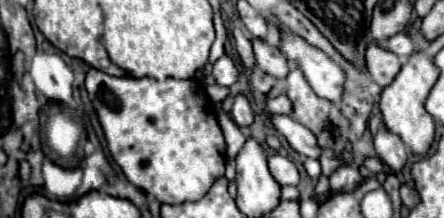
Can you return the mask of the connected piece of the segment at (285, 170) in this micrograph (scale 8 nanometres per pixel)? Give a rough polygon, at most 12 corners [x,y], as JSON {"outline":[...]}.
{"outline":[[278,153],[268,157],[272,177],[280,185],[298,185],[296,165]]}

